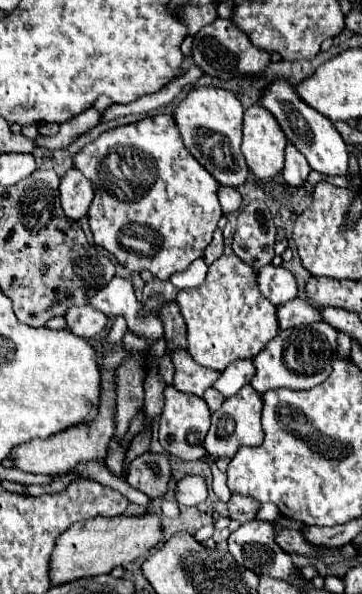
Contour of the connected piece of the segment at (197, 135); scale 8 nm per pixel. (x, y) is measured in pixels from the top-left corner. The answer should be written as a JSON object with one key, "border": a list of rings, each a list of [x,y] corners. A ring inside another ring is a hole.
{"border":[[[197,86],[189,96],[175,106],[173,118],[183,134],[187,150],[209,170],[209,174],[225,186],[239,188],[249,178],[249,166],[241,152],[241,126],[243,126],[243,106],[239,98],[223,88]]]}

